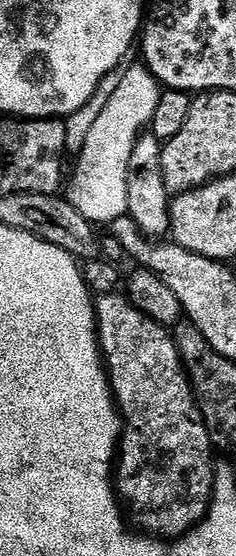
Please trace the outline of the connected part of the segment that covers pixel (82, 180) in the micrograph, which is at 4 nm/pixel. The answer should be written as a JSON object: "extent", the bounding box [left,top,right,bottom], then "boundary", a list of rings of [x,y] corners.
{"extent":[69,62,161,224],"boundary":[[[142,62],[136,64],[128,63],[121,71],[121,83],[117,90],[109,97],[109,102],[98,115],[97,122],[90,127],[89,136],[85,141],[84,149],[74,161],[75,173],[70,173],[69,184],[71,180],[71,193],[69,199],[72,206],[77,209],[81,215],[94,224],[101,222],[116,223],[119,218],[124,219],[127,216],[129,202],[129,158],[133,154],[133,146],[137,138],[142,136],[145,129],[150,125],[153,118],[153,110],[157,110],[157,102],[161,95],[161,85],[153,73],[147,69],[147,65]]]}

